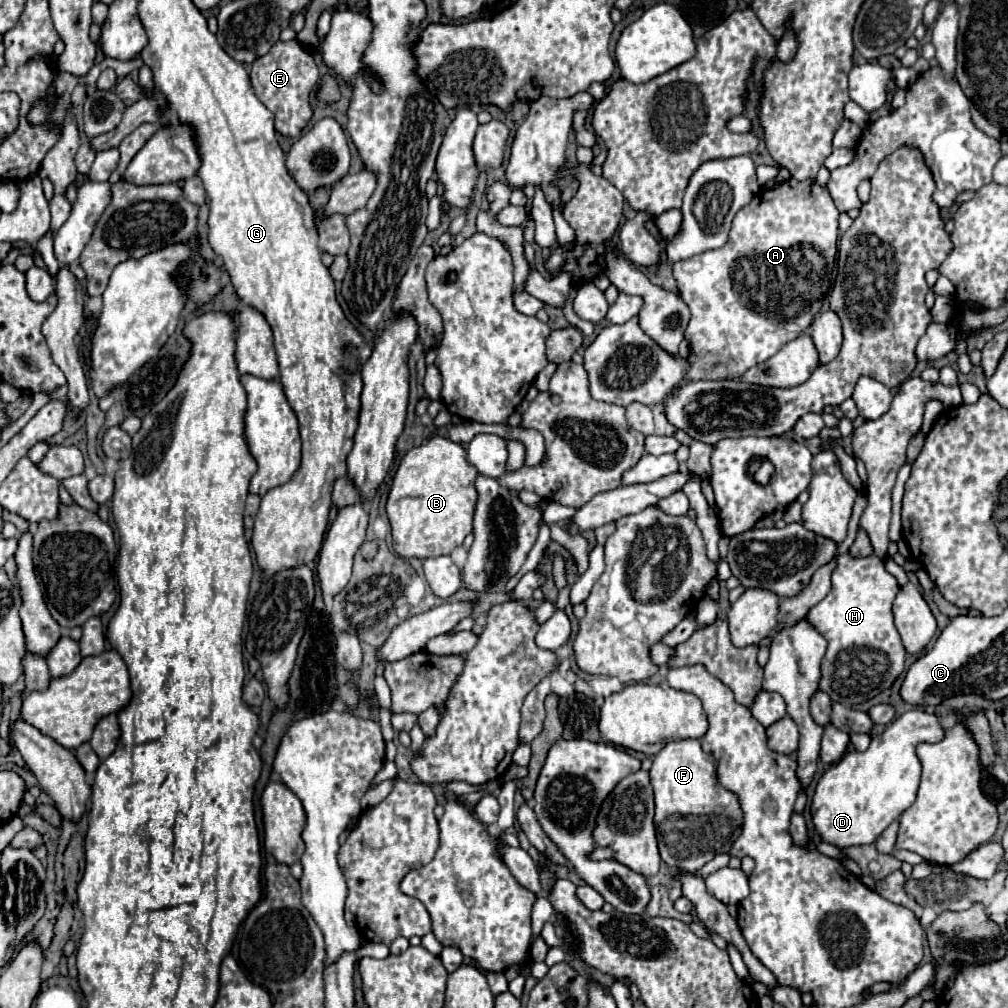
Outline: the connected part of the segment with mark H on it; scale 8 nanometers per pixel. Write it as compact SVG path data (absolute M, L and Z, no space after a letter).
M841 553L837 557L837 565L831 575L829 595L813 609L809 609L805 617L829 643L821 663L819 689L825 691L831 697L831 701L843 703L845 707L865 703L877 697L879 693L883 693L885 689L889 689L903 673L905 647L901 645L901 637L893 625L893 611L891 611L897 591L899 591L897 579L885 571L883 559L879 559L877 555L861 559L861 557L853 557L851 553Z

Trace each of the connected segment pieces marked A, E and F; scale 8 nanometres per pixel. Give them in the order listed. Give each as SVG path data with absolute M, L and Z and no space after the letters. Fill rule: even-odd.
M789 181L761 191L737 213L729 243L673 263L673 277L681 299L691 311L685 339L691 345L687 379L739 379L749 367L773 357L787 341L809 329L831 287L831 273L837 257L839 211L825 185L817 181Z
M297 39L277 41L267 55L253 61L249 77L257 99L275 115L275 131L285 137L299 137L313 115L313 109L309 105L309 93L319 81L319 69L309 49L303 47Z
M699 739L669 741L655 757L651 767L655 791L655 825L661 859L681 871L697 871L717 853L727 853L741 835L743 811L735 793L719 785L715 759L701 749ZM681 815L679 827L665 827L665 817Z

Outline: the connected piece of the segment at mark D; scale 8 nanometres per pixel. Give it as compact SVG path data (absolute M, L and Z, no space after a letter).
M913 709L897 717L881 735L875 735L867 751L847 751L817 783L811 801L815 831L837 847L873 843L915 801L921 777L915 747L923 741L937 743L943 737L945 729L937 715Z

